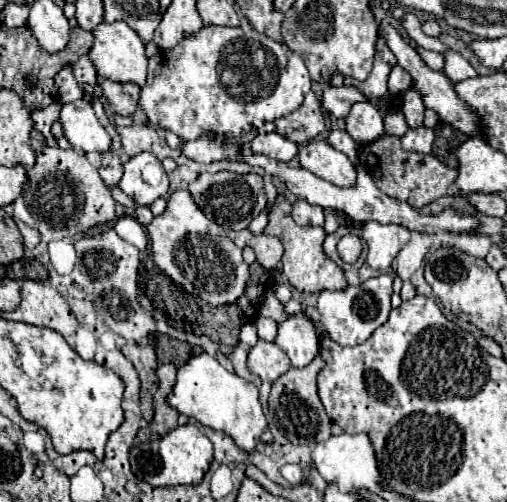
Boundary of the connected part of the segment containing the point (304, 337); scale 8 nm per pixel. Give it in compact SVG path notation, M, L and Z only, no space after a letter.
M306 313L288 315L280 321L274 343L290 357L294 367L306 367L318 355L318 333Z

